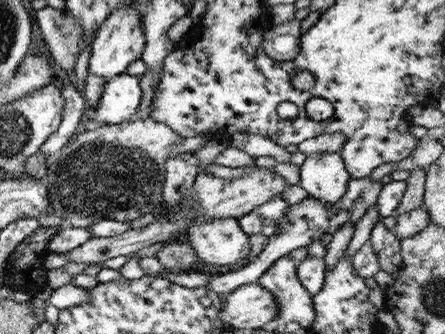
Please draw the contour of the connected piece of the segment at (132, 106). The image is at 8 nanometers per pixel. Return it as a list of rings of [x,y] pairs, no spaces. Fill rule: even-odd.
[[[122,73],[103,82],[101,98],[90,114],[91,123],[120,124],[134,119],[140,101],[140,76]]]

